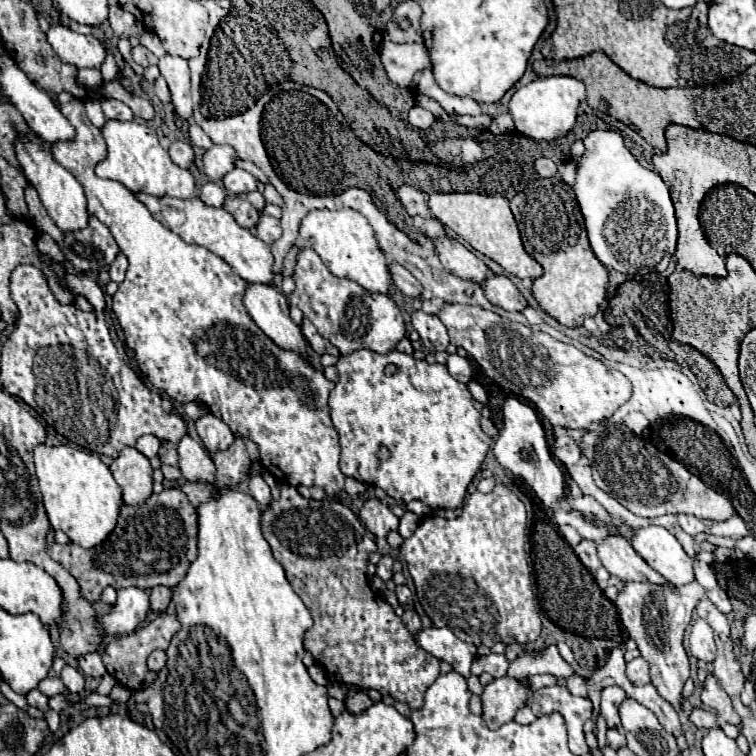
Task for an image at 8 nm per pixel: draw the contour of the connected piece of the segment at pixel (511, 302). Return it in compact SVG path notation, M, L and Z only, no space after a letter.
M489 273L487 279L481 283L481 287L485 291L485 297L493 305L503 307L505 311L521 311L527 305L525 297L517 291L513 281L509 277L505 277L505 275Z

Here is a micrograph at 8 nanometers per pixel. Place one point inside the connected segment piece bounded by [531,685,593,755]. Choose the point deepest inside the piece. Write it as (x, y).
(575, 710)

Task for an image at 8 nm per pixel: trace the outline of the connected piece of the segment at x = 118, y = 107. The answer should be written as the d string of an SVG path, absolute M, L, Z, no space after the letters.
M101 99L101 107L107 119L117 119L117 121L133 121L133 111L121 103L121 101L113 101L113 99Z

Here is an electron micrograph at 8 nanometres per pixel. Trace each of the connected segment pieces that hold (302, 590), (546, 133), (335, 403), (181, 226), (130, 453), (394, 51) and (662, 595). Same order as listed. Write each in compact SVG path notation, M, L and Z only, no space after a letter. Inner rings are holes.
M283 485L281 497L261 513L261 531L271 545L273 557L283 565L285 575L313 615L313 627L305 633L305 649L313 655L315 663L325 671L331 683L359 685L363 689L377 689L381 695L391 695L395 701L407 703L411 709L421 707L425 691L439 677L439 659L429 655L409 635L403 621L395 615L393 607L375 595L367 581L369 555L377 551L375 541L369 537L359 517L335 499L305 499L295 487Z
M539 77L525 87L519 87L509 101L509 113L515 129L537 141L553 141L567 135L577 117L577 107L585 97L585 85L573 77Z
M359 349L351 355L339 357L337 371L339 381L329 395L329 405L341 443L341 471L361 483L381 487L389 497L401 503L411 503L417 499L433 511L461 507L467 487L481 469L491 445L491 437L487 437L479 427L481 413L473 407L473 397L467 385L453 379L445 365L429 365L427 361L417 361L399 351L377 355L373 351ZM387 365L395 365L397 373L385 375L383 369ZM379 447L389 449L389 459L383 461L377 457Z
M137 193L137 199L147 205L151 215L177 233L185 243L197 243L217 257L221 257L231 269L249 283L273 283L273 253L267 243L249 233L249 229L237 225L237 221L225 211L205 205L199 197L193 199L173 199L173 197L151 197L145 193Z
M123 447L109 469L121 487L125 505L139 505L151 497L153 467L149 465L149 459L137 449Z
M383 41L381 43L381 63L387 71L387 77L397 83L399 87L411 89L413 93L417 93L413 89L413 65L415 70L424 70L431 68L431 61L425 43L391 43L391 41Z
M693 581L685 587L649 587L649 583L627 583L619 593L615 605L619 609L621 623L637 641L641 657L651 665L651 683L659 695L679 709L681 689L689 679L689 657L683 647L683 633L691 621L691 613L699 599L705 597L705 589Z

